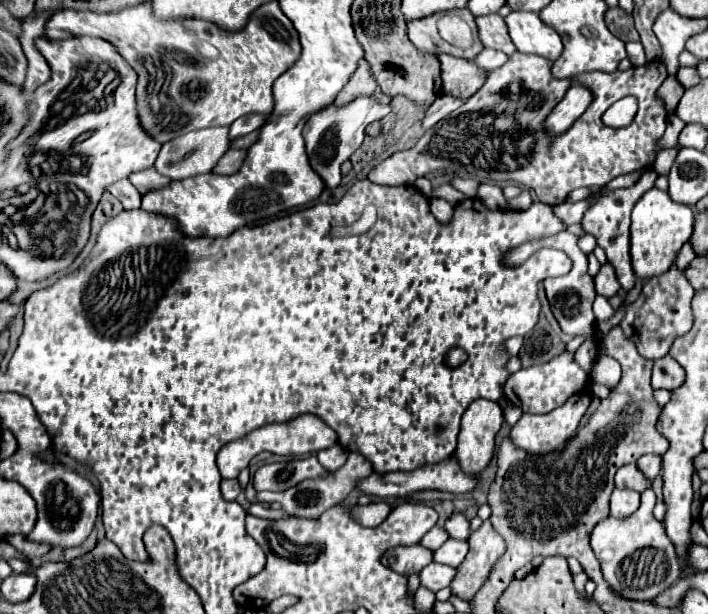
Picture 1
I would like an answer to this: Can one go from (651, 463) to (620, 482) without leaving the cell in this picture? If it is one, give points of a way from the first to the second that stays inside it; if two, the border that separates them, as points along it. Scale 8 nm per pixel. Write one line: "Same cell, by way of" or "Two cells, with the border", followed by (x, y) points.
Two cells, with the border (636, 463), (637, 468), (639, 468), (639, 470), (642, 472), (642, 475), (645, 475), (645, 478), (650, 483)

